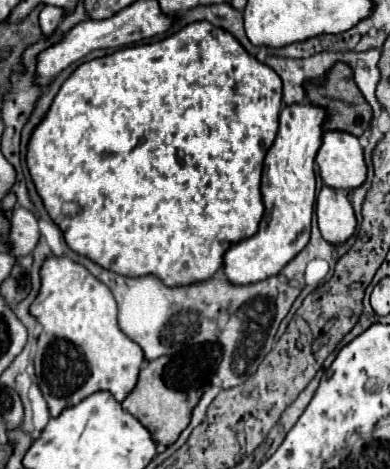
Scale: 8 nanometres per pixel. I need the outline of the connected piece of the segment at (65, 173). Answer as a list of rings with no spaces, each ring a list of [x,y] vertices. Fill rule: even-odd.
[[[206,20],[192,22],[162,40],[120,48],[114,54],[80,64],[58,90],[46,116],[32,130],[32,136],[28,140],[26,164],[34,180],[36,192],[44,202],[46,212],[64,232],[64,240],[74,252],[122,276],[152,274],[160,278],[166,286],[186,286],[190,282],[208,280],[214,272],[222,268],[222,256],[232,244],[256,234],[260,218],[264,214],[264,204],[260,194],[262,160],[278,132],[280,104],[282,104],[282,80],[278,78],[278,74],[274,74],[270,66],[250,56],[230,32],[216,28]],[[64,202],[76,202],[80,206],[80,212],[76,216],[66,216],[62,212]]]

